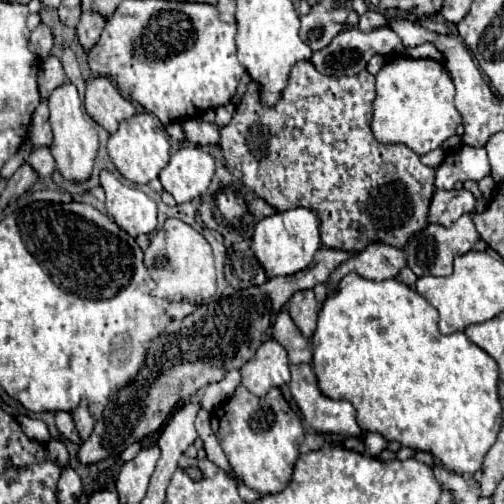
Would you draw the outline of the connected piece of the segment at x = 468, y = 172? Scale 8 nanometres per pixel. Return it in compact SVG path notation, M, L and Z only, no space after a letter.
M460 144L436 168L436 188L452 190L458 182L466 182L466 180L478 182L488 174L490 174L490 164L488 164L486 148Z

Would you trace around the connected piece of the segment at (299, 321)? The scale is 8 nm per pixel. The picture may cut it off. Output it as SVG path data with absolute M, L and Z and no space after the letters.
M312 290L296 292L288 302L288 310L290 310L294 324L300 328L302 336L306 340L310 340L316 330L316 318L318 318L318 310L320 310L320 304L314 298L314 292Z

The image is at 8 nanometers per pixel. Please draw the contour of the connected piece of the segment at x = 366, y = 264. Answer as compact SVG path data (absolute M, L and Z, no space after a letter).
M370 244L366 250L346 260L336 272L332 272L328 286L330 292L334 292L336 282L352 270L358 272L362 278L388 280L396 278L402 268L406 268L406 256L400 248L394 248L390 244Z

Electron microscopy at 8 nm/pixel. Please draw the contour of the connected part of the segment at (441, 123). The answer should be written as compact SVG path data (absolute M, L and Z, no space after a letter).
M394 58L376 74L376 98L370 124L376 140L384 144L406 144L422 156L454 136L460 122L462 118L454 108L454 84L440 62L432 58Z

